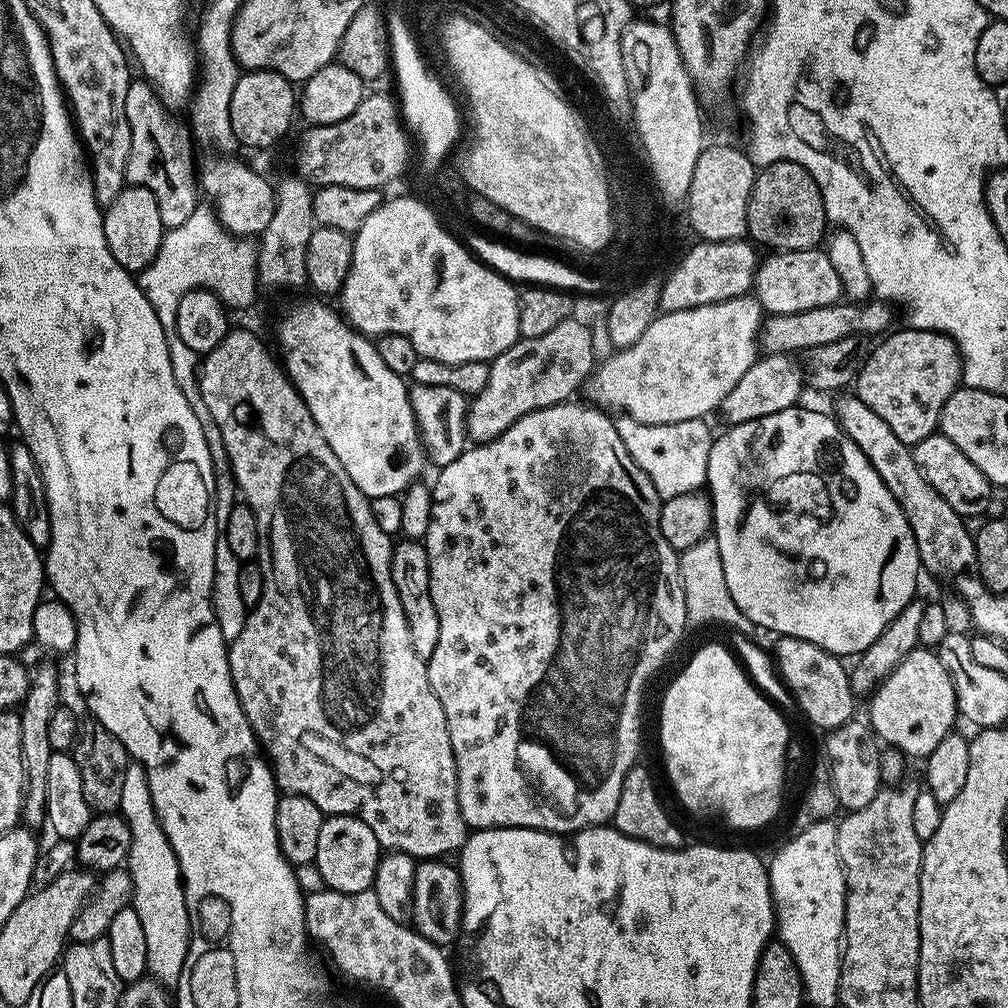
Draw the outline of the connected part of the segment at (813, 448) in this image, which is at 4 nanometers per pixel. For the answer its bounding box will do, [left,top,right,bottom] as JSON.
[706,406,922,658]

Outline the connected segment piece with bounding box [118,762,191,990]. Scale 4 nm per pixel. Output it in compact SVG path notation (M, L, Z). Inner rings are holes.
M129 763L122 782L119 813L130 826L131 844L126 867L131 874L131 907L141 921L145 933L147 973L168 990L180 981L182 966L191 940L189 912L186 910L184 885L181 882L177 856L157 820L150 798L148 779L140 764Z

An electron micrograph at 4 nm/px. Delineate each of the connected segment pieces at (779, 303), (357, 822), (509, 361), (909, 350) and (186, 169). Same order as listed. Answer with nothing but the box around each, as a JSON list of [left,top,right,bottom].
[[752,248,841,316],[314,815,382,893],[468,318,596,444],[854,326,962,446],[126,78,202,229]]

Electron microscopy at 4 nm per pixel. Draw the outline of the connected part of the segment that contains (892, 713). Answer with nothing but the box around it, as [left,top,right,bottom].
[868,646,958,758]

